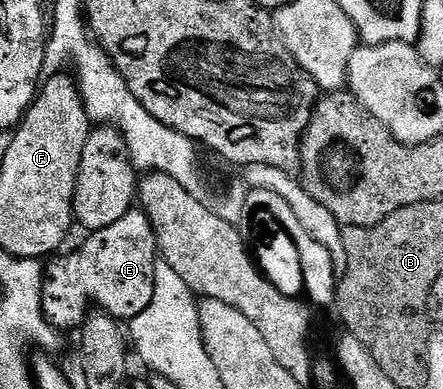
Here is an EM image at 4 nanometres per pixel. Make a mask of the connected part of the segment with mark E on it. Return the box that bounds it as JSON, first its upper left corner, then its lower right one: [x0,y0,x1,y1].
[40,210,158,330]

